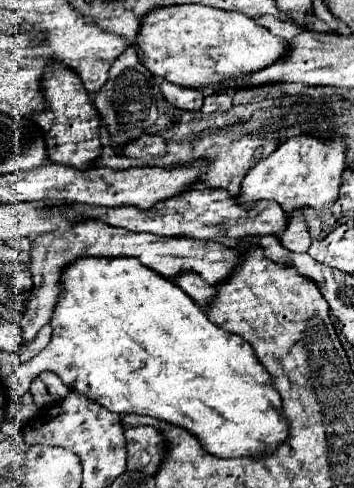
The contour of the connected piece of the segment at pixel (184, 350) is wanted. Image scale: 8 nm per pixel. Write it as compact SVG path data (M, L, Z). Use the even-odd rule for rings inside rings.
M80 257L74 259L72 263L68 263L62 271L60 271L60 287L62 293L56 301L56 307L52 311L50 317L50 325L52 325L52 339L50 343L36 355L32 357L28 363L20 363L16 367L16 371L8 377L8 395L12 399L20 399L28 387L30 381L34 377L38 377L42 371L52 371L56 373L62 383L66 387L70 387L72 391L90 397L92 401L100 403L102 407L106 407L108 411L114 413L140 413L140 415L150 415L156 417L160 421L168 421L172 425L180 425L188 431L192 431L192 435L196 433L202 447L216 455L216 457L244 457L244 455L262 455L264 451L272 451L280 441L284 441L284 437L288 435L288 425L286 419L280 411L280 395L278 391L272 387L270 383L270 375L268 371L262 367L262 363L256 359L250 343L246 343L240 335L228 333L224 329L220 329L218 325L210 323L204 309L200 305L196 305L180 287L176 287L176 283L172 283L170 279L158 275L156 271L144 267L138 259L132 257L116 257L116 259L104 259L104 257Z

